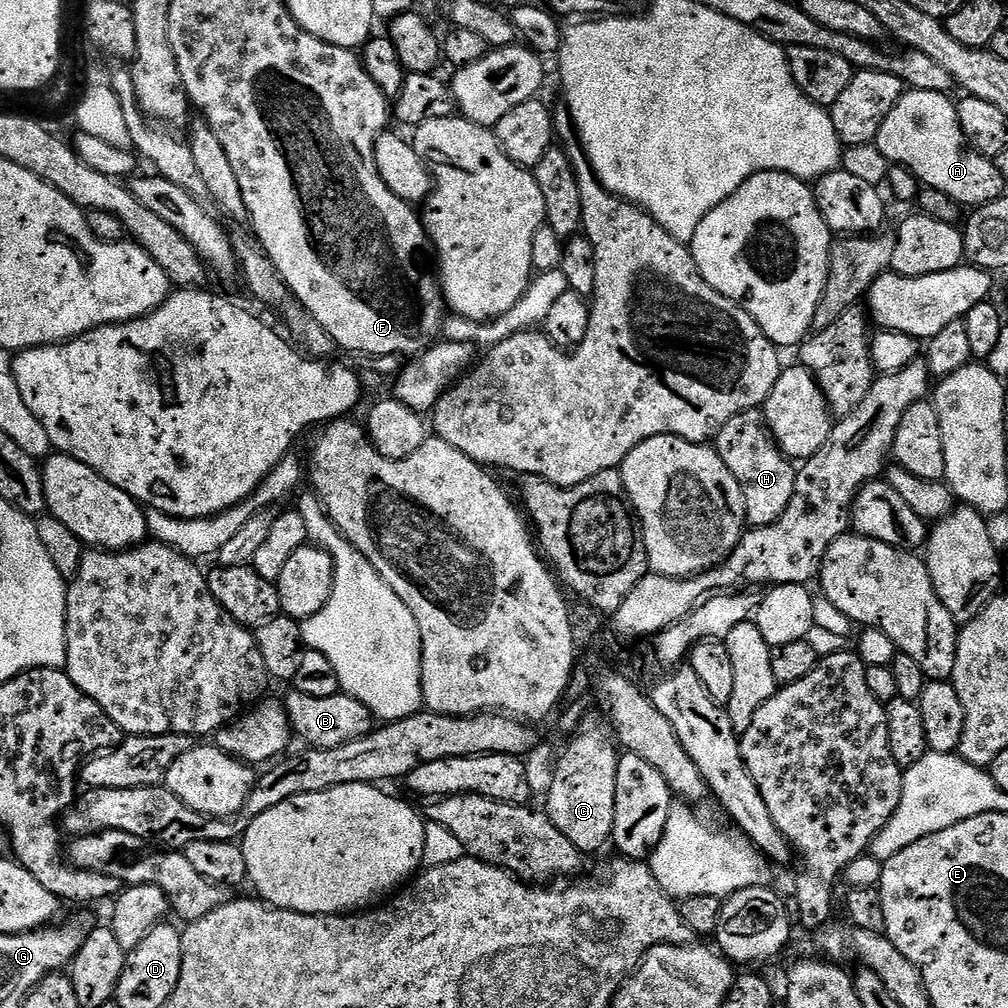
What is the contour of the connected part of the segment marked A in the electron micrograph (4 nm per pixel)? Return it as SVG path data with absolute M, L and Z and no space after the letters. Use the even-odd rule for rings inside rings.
M908 90L904 95L900 97L899 102L894 106L894 110L890 110L890 114L886 114L886 122L882 122L882 126L878 130L874 145L882 154L887 158L889 165L899 166L901 168L909 168L910 171L916 176L916 179L920 181L921 185L925 188L933 188L934 190L942 190L942 194L950 194L950 198L954 198L962 206L979 206L982 204L989 204L992 200L998 200L1006 192L1006 181L1002 178L1002 174L998 174L998 166L995 159L989 158L977 152L975 148L969 144L966 137L964 137L964 131L962 126L958 122L958 110L956 109L957 101L951 100L951 95L943 92L931 92L930 90Z

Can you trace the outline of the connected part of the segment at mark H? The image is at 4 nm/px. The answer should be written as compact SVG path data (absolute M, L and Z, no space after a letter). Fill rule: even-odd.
M751 408L742 414L734 414L734 418L730 418L730 422L726 422L726 426L722 426L722 430L714 437L714 447L722 462L726 462L730 474L734 474L734 478L738 478L742 486L742 494L746 498L748 524L754 528L761 528L782 518L786 506L790 506L790 498L794 498L797 465L785 456L776 441L772 439L763 411L760 408Z

